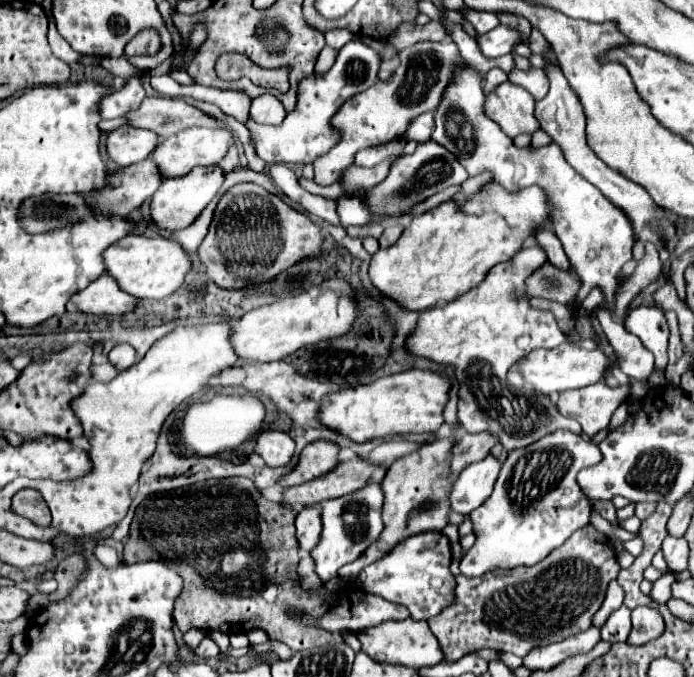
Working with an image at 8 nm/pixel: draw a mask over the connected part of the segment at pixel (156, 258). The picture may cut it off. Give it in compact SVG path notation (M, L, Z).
M129 233L111 247L103 251L105 273L111 275L119 289L135 295L137 299L163 299L171 295L185 279L191 263L183 247L165 237L145 237L139 233Z

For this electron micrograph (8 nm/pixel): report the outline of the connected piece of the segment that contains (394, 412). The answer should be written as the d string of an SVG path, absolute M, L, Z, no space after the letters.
M409 369L395 375L379 377L367 385L331 391L327 395L327 401L321 403L317 417L321 425L329 427L335 433L341 433L343 437L349 437L355 443L365 443L389 435L435 433L443 423L441 413L447 403L449 389L449 379L431 371Z

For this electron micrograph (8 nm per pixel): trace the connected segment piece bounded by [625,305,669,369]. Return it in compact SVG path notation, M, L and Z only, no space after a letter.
M641 305L629 313L629 317L625 319L625 329L629 333L635 333L641 339L641 343L655 355L655 367L665 369L669 339L665 311L661 307Z

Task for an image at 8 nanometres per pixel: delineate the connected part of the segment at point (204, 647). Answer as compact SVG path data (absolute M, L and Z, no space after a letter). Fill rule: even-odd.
M205 637L199 645L197 645L197 649L195 649L195 655L197 657L203 657L203 659L207 659L207 657L213 657L213 655L217 655L219 653L219 647L213 643L213 639L209 639L209 637Z

